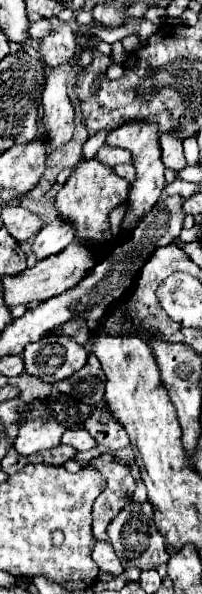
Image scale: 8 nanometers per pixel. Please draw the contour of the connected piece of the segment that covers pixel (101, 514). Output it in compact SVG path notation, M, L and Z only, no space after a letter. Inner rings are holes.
M102 453L100 457L94 457L88 463L92 467L98 467L98 471L108 479L106 489L102 491L102 495L98 495L92 507L92 519L94 519L92 533L96 539L104 541L106 541L106 525L120 509L124 509L124 505L132 499L134 493L134 477L130 469L116 461L118 461L116 455Z

